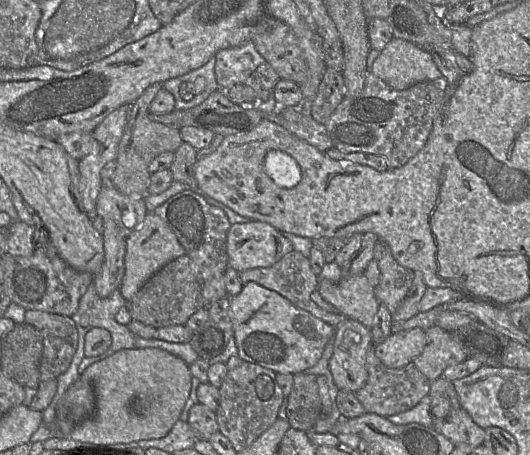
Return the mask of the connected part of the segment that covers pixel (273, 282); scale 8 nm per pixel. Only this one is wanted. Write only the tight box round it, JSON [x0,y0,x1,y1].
[239,250,347,327]

